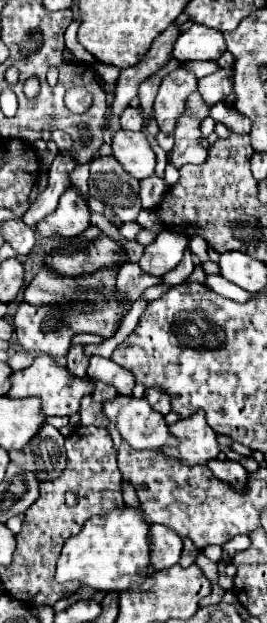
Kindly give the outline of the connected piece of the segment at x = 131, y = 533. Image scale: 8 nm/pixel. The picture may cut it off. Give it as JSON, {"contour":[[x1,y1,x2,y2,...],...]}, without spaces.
{"contour":[[122,507,106,515,90,517,82,531,64,543,56,567,56,581,58,583,80,581,100,591,124,591,132,583,142,583,146,579,148,565,150,565,150,523,144,511]]}

